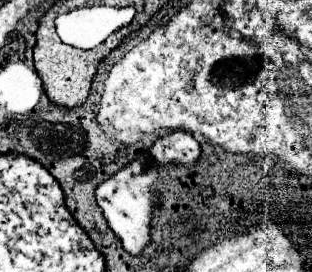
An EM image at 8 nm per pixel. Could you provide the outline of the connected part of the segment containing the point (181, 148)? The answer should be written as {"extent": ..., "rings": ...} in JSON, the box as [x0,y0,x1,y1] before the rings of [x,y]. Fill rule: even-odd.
{"extent":[150,132,200,164],"rings":[[[190,132],[166,134],[154,142],[150,152],[158,164],[168,164],[168,162],[194,164],[200,158],[200,146]]]}

